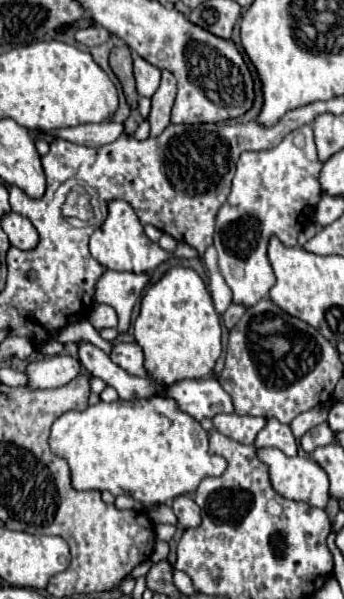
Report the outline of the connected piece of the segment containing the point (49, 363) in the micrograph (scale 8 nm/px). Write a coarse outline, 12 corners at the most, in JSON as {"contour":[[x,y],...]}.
{"contour":[[59,354],[31,360],[27,388],[59,388],[79,374],[79,360]]}

